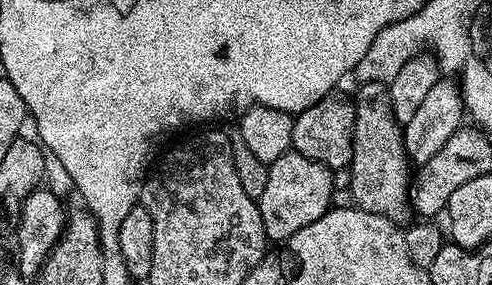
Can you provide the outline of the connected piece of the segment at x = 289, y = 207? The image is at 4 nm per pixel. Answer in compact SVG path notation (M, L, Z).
M296 152L280 155L280 159L269 162L268 184L264 195L260 195L258 210L264 223L267 242L289 242L300 227L308 227L308 223L316 223L320 215L324 215L332 207L330 200L336 188L335 174L320 163L308 159Z

